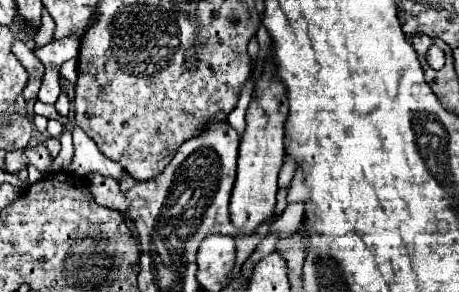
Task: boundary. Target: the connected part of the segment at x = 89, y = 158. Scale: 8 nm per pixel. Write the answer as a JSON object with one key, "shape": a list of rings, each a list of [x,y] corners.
{"shape":[[[73,128],[73,144],[75,144],[75,156],[69,170],[75,176],[97,172],[101,176],[109,176],[119,182],[119,178],[123,176],[123,168],[117,162],[109,160],[81,128]]]}

